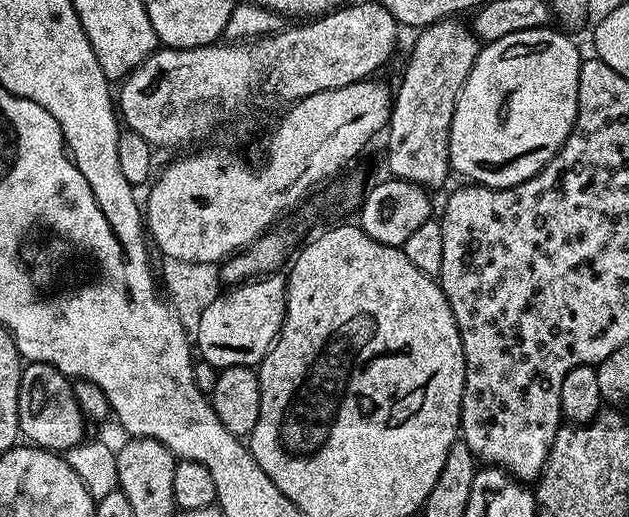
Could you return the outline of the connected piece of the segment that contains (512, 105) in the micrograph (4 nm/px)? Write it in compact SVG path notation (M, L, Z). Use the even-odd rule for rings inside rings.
M543 27L540 29L529 29L528 31L516 31L512 35L504 35L504 39L496 39L483 44L479 48L478 58L464 83L464 87L460 91L458 102L452 115L452 123L450 124L448 151L450 152L450 168L455 174L459 173L460 176L466 177L462 179L475 185L487 185L489 189L507 189L532 179L532 175L539 173L555 157L560 151L562 144L568 139L568 135L576 123L576 111L578 110L580 67L584 60L584 53L578 50L577 43L570 37L573 36L569 32L559 31L554 27Z

